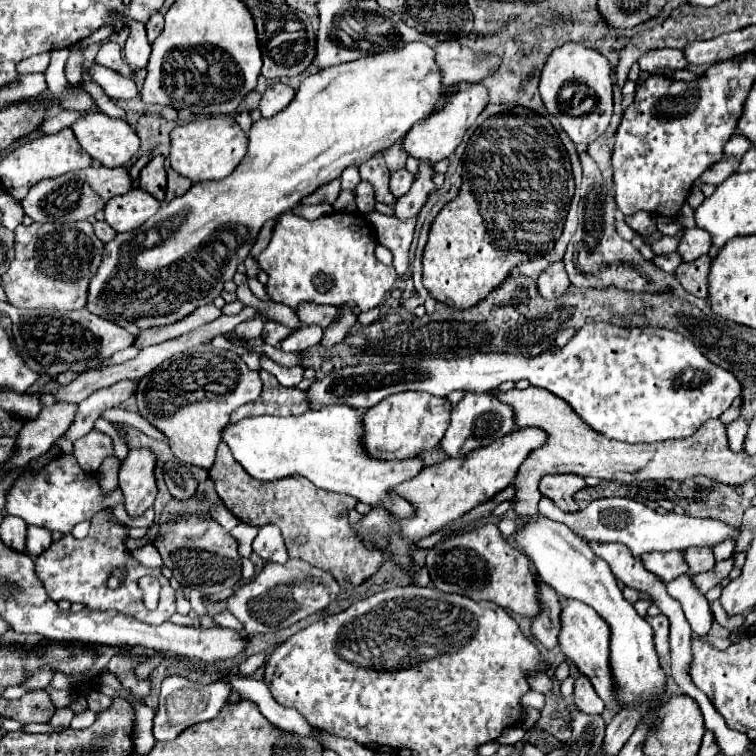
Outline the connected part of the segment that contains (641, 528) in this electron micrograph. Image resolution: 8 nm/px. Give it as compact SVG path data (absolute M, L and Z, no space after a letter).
M543 498L543 516L551 518L555 522L561 522L569 526L577 536L585 540L599 540L599 542L623 542L637 558L645 552L653 550L685 550L687 546L707 546L713 548L715 544L723 540L737 540L739 528L731 526L721 520L713 518L693 518L687 514L675 514L675 512L657 512L643 502L637 502L633 498L597 498L587 508L573 512L559 510L549 498Z

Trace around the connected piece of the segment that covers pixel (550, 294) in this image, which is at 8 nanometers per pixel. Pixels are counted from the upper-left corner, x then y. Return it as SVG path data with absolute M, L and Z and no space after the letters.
M555 262L553 266L549 266L537 278L537 286L539 286L539 296L545 300L557 300L559 296L563 296L569 288L569 278L563 268L563 262Z

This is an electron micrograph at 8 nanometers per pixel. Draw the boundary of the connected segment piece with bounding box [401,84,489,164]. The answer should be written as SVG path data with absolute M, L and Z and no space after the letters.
M463 84L459 88L459 92L455 92L443 110L431 114L431 122L425 122L423 126L413 126L409 130L409 134L403 138L401 148L407 152L407 156L419 160L419 162L439 162L445 160L453 154L453 150L459 146L459 142L463 140L465 130L475 122L475 118L479 116L479 112L485 108L489 96L487 96L487 88L485 86L477 86L477 84Z

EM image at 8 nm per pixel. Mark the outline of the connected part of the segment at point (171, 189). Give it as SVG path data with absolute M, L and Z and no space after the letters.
M167 170L167 192L165 192L165 200L173 200L181 194L185 194L191 188L191 180L183 178L181 174L175 174L175 170Z

